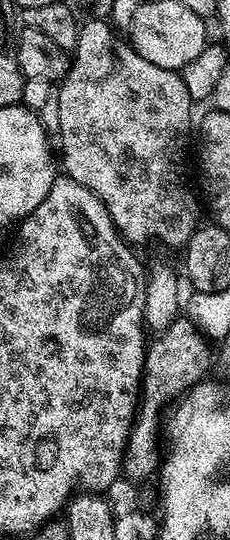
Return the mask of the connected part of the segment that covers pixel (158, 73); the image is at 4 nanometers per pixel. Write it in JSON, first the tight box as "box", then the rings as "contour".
{"box":[55,20,199,250],"contour":[[[89,20],[86,24],[84,21],[78,27],[69,72],[60,81],[61,89],[55,92],[57,132],[61,135],[59,164],[65,167],[64,175],[87,186],[103,201],[122,240],[133,246],[158,240],[181,250],[199,226],[199,196],[185,181],[185,143],[189,140],[189,123],[195,120],[193,96],[180,71],[155,66],[155,62],[147,62],[128,43],[120,44],[106,20]]]}

